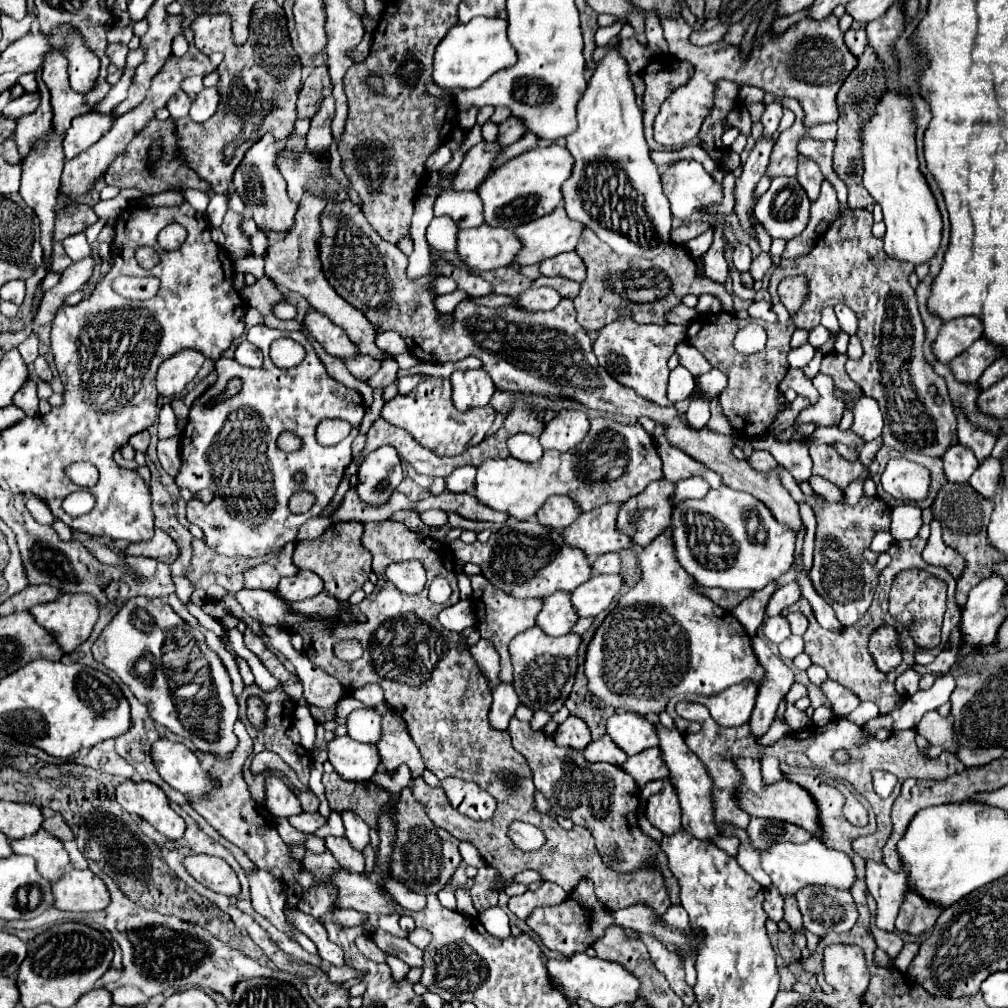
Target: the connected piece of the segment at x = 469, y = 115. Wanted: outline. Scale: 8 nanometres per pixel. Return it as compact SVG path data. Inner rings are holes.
M470 108L470 110L466 110L466 112L460 112L458 122L460 122L460 126L462 126L464 130L470 130L470 128L476 124L476 112L478 112L478 108Z

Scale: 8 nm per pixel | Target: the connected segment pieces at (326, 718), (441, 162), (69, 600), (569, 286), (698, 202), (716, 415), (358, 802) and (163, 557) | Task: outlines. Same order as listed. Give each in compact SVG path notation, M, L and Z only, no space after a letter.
M308 706L308 708L310 708L310 714L314 716L314 720L320 724L332 722L336 718L336 708L316 708L316 706Z
M440 146L440 148L428 158L426 168L428 168L430 172L438 172L438 170L442 170L450 160L452 160L452 152L450 152L450 148L448 148L448 146Z
M60 594L54 602L34 606L30 614L44 626L66 654L80 646L98 620L96 600L88 594Z
M540 276L538 280L534 280L534 286L552 286L564 298L576 298L578 292L580 292L580 284L572 282L568 278L546 278L546 276Z
M678 160L662 168L662 188L670 200L672 214L686 222L694 212L722 202L722 184L716 182L700 162Z
M718 396L712 398L712 402L710 402L710 412L711 417L710 422L708 422L708 428L714 430L714 432L718 432L718 434L732 434L732 428L730 428L730 424L728 424L726 416L722 414L722 408Z
M336 772L322 776L322 784L326 788L326 798L332 810L352 810L362 816L362 820L376 828L378 810L388 802L388 792L372 782L348 782L342 780Z
M156 528L152 540L146 540L146 542L140 542L140 544L130 544L126 548L126 554L130 554L130 556L148 556L148 558L156 558L160 562L172 564L180 556L180 548L170 538L170 534Z

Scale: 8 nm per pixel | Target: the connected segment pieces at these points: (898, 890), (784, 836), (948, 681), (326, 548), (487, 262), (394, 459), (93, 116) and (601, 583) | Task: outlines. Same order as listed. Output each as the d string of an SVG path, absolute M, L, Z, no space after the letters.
M866 862L866 886L876 900L876 926L894 932L894 920L908 888L908 872L892 872L886 864Z
M752 818L748 828L748 838L754 850L764 852L764 848L770 848L772 844L780 844L780 842L806 842L812 836L808 836L808 832L804 832L802 828L788 824L788 822L780 822L780 820L768 820L768 818Z
M944 674L942 678L938 678L934 682L932 688L928 690L920 690L914 696L906 698L904 704L900 708L896 708L890 714L878 716L870 722L864 724L864 736L874 736L880 728L886 730L906 730L906 728L916 728L920 718L930 712L936 710L938 706L946 704L950 700L950 692L954 690L954 678L950 674Z
M338 522L334 526L330 526L320 538L316 538L316 558L312 556L312 548L308 548L308 560L304 560L304 564L300 564L300 560L296 560L296 556L292 558L294 564L302 570L312 570L314 574L318 574L324 580L324 590L328 594L332 594L338 600L348 600L352 592L356 592L358 588L362 588L362 584L368 580L370 564L372 564L372 556L362 548L360 544L360 534L362 534L364 524L360 522Z
M488 224L462 230L458 240L458 256L472 270L494 270L508 266L518 250L520 240L516 240L514 230L488 228Z
M394 446L370 452L358 472L358 496L368 504L382 504L402 480L402 462Z
M84 112L76 116L64 138L66 158L74 158L92 144L96 144L114 124L114 112Z
M594 574L586 584L572 592L572 604L578 616L598 616L620 592L624 578L620 574Z

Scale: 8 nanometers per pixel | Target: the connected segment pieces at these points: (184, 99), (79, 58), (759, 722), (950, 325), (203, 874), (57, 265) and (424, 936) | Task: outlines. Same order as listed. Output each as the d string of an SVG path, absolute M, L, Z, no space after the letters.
M178 92L174 98L170 98L170 102L168 102L168 110L170 110L170 116L172 118L184 118L184 116L188 116L188 112L190 112L190 104L192 104L192 100L188 98L188 94L186 92Z
M72 28L68 30L68 38L56 38L56 44L60 44L60 48L64 48L64 56L68 56L68 76L72 90L78 94L96 90L100 60L94 52L88 52L88 48L84 48L80 34Z
M758 636L752 638L752 648L756 652L756 658L760 660L760 666L764 668L764 684L760 684L760 690L758 690L758 700L750 718L750 728L752 728L752 734L762 736L772 724L778 704L788 694L794 682L794 674L762 638Z
M964 316L964 318L944 322L944 326L932 346L934 354L942 362L950 362L954 356L964 352L972 342L982 338L982 328L984 328L984 324L980 324L980 320L976 320L976 316Z
M188 856L184 860L184 866L188 872L206 888L226 894L226 896L238 896L242 886L238 882L236 872L230 868L230 864L216 856Z
M54 242L54 258L52 258L50 270L52 272L64 272L64 268L70 266L70 264L72 264L72 260L66 256L62 242Z
M416 928L414 932L410 932L408 934L408 940L412 942L412 944L416 944L416 946L420 946L422 950L426 948L426 944L432 940L432 936L428 936L428 932L424 932L422 928Z

